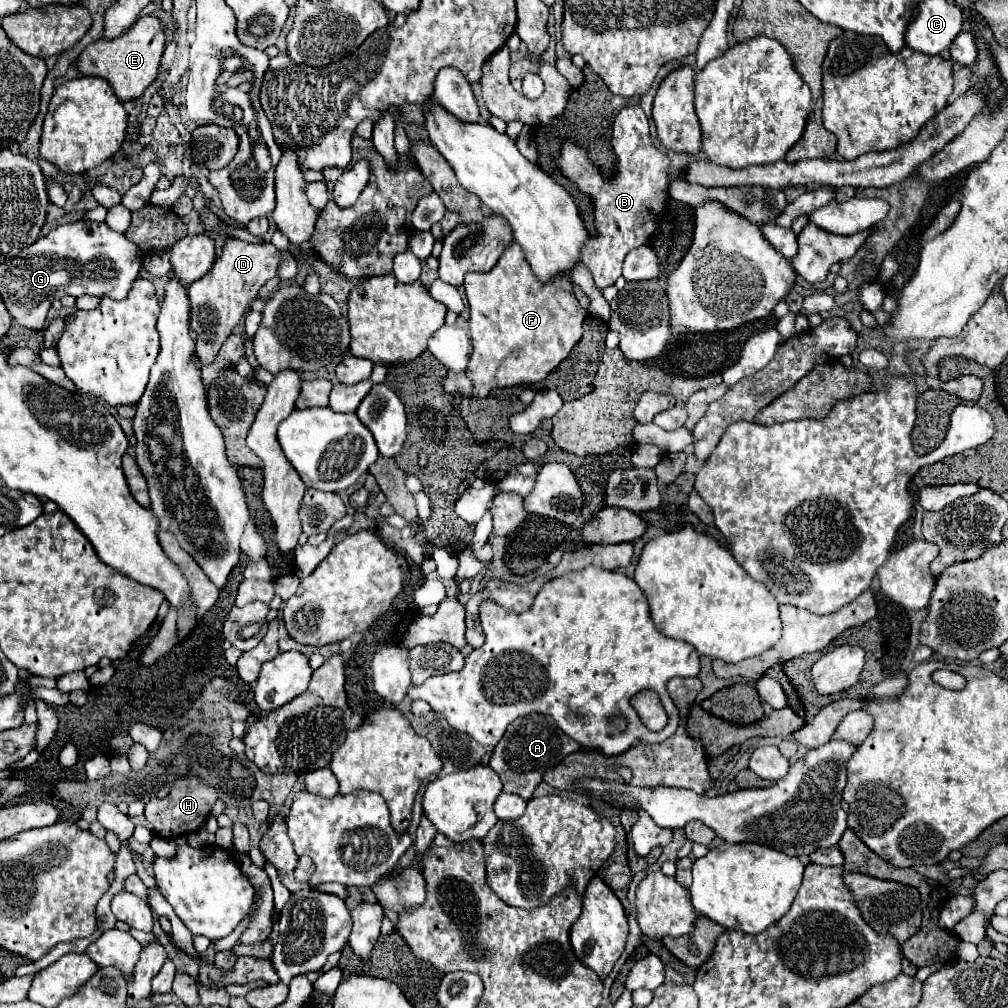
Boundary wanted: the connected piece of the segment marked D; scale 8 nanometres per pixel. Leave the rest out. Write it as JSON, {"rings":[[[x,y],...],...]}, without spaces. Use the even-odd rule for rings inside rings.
{"rings":[[[228,238],[222,246],[222,254],[216,258],[208,274],[188,286],[190,298],[190,328],[198,334],[196,356],[200,364],[212,362],[232,328],[240,322],[242,314],[250,308],[258,290],[276,274],[280,252],[272,244],[248,244]]]}

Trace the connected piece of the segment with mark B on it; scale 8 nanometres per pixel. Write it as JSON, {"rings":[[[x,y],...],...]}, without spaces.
{"rings":[[[640,104],[622,108],[614,118],[612,148],[616,154],[616,168],[610,178],[600,174],[600,170],[590,162],[586,150],[572,138],[560,140],[560,156],[556,158],[560,172],[592,200],[598,234],[586,240],[582,248],[582,262],[592,272],[600,290],[616,284],[616,280],[622,276],[624,256],[630,250],[648,244],[648,240],[656,236],[660,224],[664,222],[662,212],[666,208],[670,186],[670,158],[654,146],[648,118]]]}

